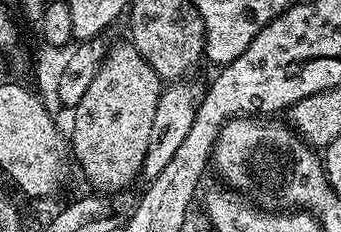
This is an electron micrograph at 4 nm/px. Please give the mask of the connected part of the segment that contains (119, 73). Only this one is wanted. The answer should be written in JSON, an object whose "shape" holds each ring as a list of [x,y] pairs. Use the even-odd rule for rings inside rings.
{"shape":[[[123,41],[119,47],[111,46],[106,52],[106,60],[100,65],[92,85],[88,85],[88,93],[80,100],[80,105],[73,108],[74,132],[69,132],[68,139],[72,144],[72,155],[78,158],[82,166],[82,175],[91,183],[98,193],[122,193],[134,183],[134,178],[142,175],[144,157],[148,153],[148,136],[152,133],[152,121],[156,118],[156,105],[164,90],[163,80],[140,57],[134,44]]]}

